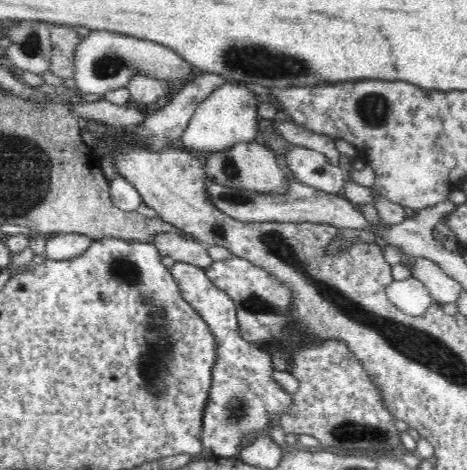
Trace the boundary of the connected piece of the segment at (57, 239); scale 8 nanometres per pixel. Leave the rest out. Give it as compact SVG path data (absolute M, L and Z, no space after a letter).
M53 234L46 237L45 257L48 260L75 259L86 251L94 239L77 234Z

